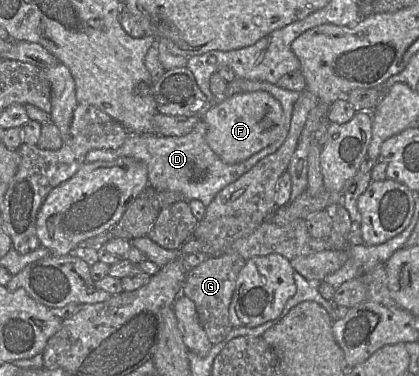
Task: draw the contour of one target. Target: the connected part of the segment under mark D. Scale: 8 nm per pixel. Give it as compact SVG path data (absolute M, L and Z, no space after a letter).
M234 78L227 84L222 95L215 96L214 104L220 103L234 94L254 91L266 91L277 99L284 114L284 125L280 137L268 147L252 155L247 160L227 164L209 147L206 141L206 124L203 119L199 120L192 131L184 136L160 136L157 134L128 134L125 142L117 149L92 149L86 156L88 163L95 161L113 161L120 157L130 156L146 164L148 170L149 186L155 191L177 192L182 200L200 200L205 206L227 185L235 182L243 174L248 172L260 160L275 153L284 143L290 129L293 108L300 93L290 91L265 81L251 81Z

